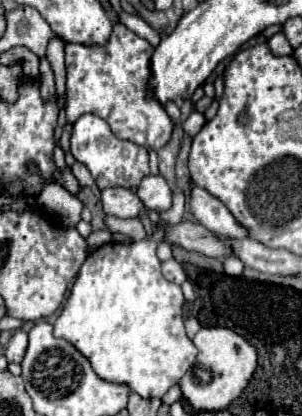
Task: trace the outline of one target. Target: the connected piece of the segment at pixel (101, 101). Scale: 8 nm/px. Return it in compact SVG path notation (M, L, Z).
M115 22L111 38L103 46L65 46L67 66L67 122L73 124L81 114L101 116L117 138L131 140L139 146L159 150L173 134L173 122L157 100L147 100L149 58L155 48L121 22Z

